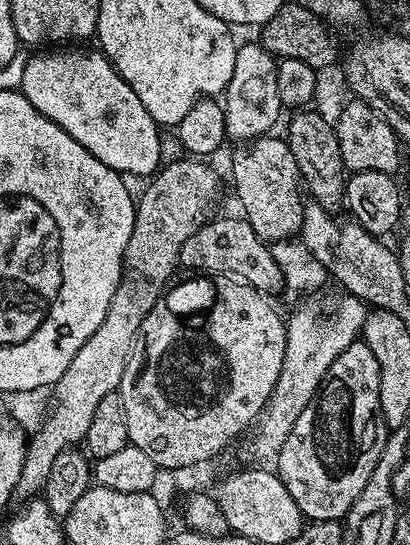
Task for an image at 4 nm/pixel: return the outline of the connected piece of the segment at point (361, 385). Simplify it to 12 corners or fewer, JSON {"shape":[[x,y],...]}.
{"shape":[[334,361],[274,460],[308,521],[343,520],[370,473],[380,370]]}

